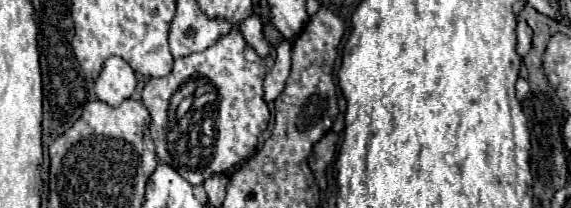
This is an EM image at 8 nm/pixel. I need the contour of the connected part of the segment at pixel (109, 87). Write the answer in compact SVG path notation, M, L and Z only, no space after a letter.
M112 56L104 62L104 68L96 80L94 92L98 100L116 108L134 94L134 88L136 88L134 70L122 58Z

